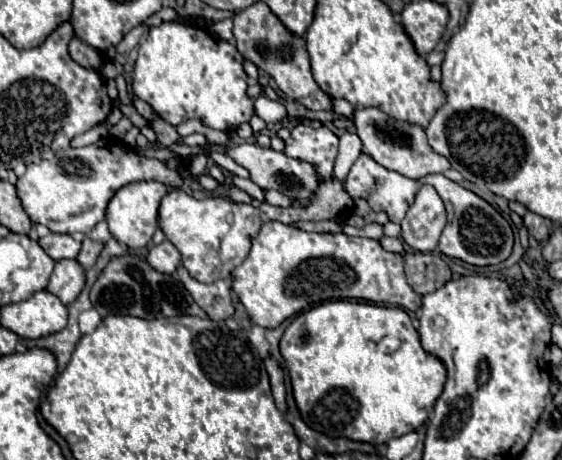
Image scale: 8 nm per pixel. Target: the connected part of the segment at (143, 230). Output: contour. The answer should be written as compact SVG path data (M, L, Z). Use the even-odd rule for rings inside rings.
M135 181L131 185L121 187L109 201L105 221L109 225L111 235L119 241L125 243L129 249L141 249L145 247L153 233L157 231L157 207L161 197L167 193L167 187L159 181Z

